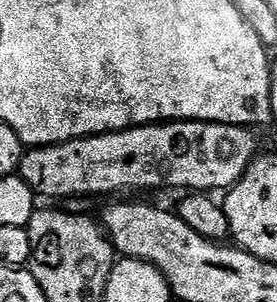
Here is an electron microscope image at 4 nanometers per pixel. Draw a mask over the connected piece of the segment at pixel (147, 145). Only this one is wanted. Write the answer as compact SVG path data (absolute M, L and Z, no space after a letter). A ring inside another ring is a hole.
M172 121L170 123L150 123L144 127L126 127L124 131L107 131L103 135L90 135L84 139L74 139L64 143L54 143L48 147L30 148L20 158L17 174L35 191L36 196L47 199L75 199L78 195L115 195L118 191L155 191L158 187L180 187L183 193L218 193L226 192L249 169L260 150L259 143L255 140L256 132L246 127L232 127L229 123L193 123L190 121Z

